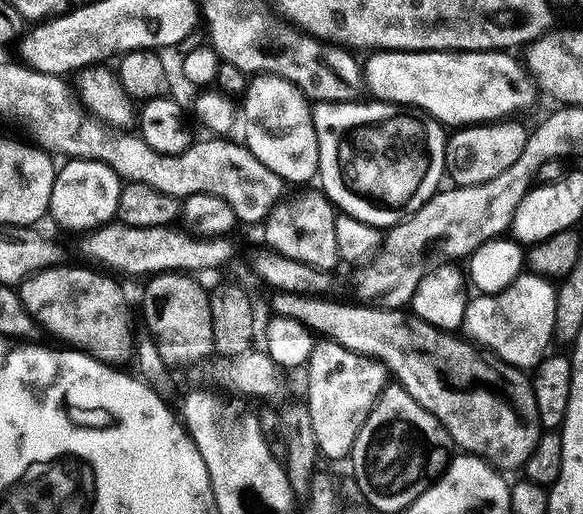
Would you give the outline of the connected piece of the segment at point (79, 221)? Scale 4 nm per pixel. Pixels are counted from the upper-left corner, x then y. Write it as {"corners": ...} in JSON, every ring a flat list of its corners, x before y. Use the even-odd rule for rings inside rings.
{"corners":[[68,158,63,162,65,164,59,165,54,186,50,190,50,220,69,228,70,231,76,232,75,234,91,232,94,228,113,223,117,219,116,211,120,201,120,175,102,162,79,158]]}

